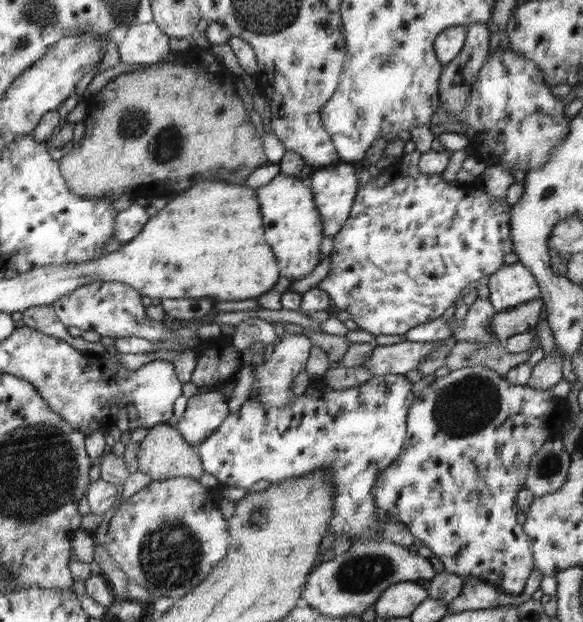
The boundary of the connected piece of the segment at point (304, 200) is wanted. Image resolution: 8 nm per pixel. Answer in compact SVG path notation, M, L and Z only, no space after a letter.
M280 172L268 184L259 186L263 214L267 214L267 242L275 246L275 254L279 254L279 266L283 266L283 276L291 282L304 278L320 263L321 230L325 230L321 212L314 202L314 192L303 181L301 176Z

